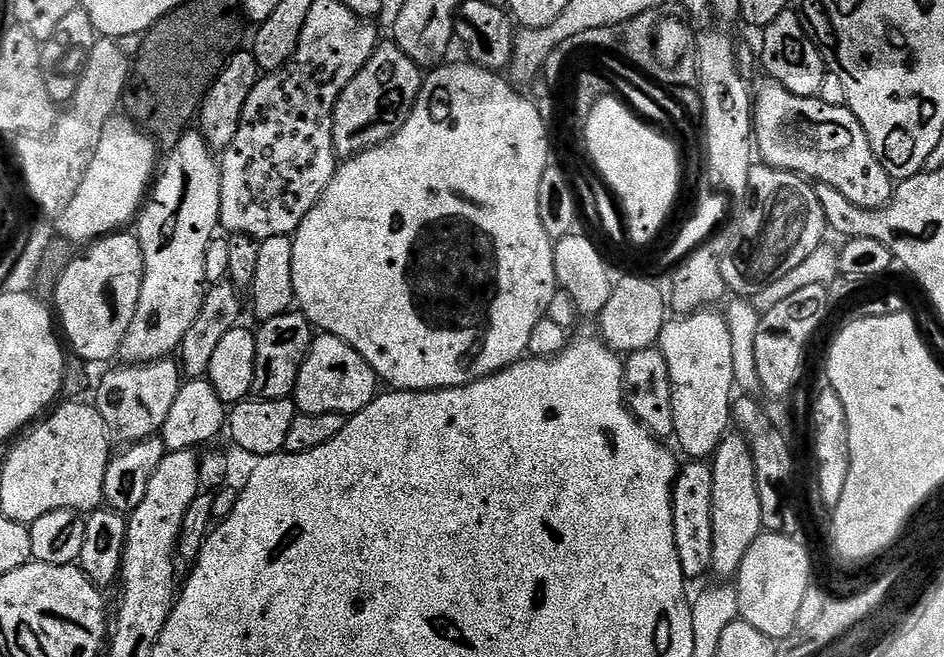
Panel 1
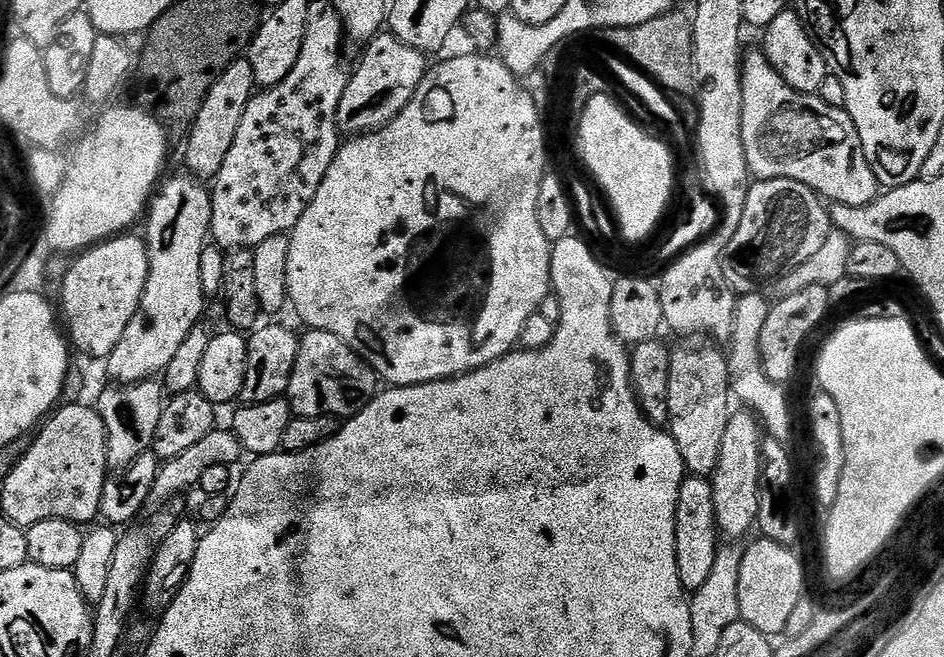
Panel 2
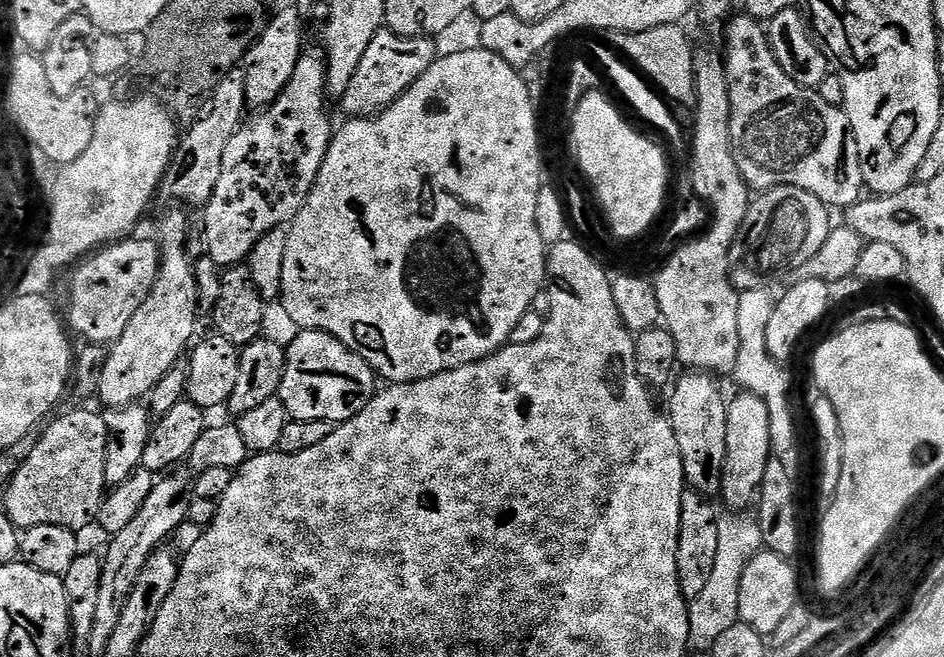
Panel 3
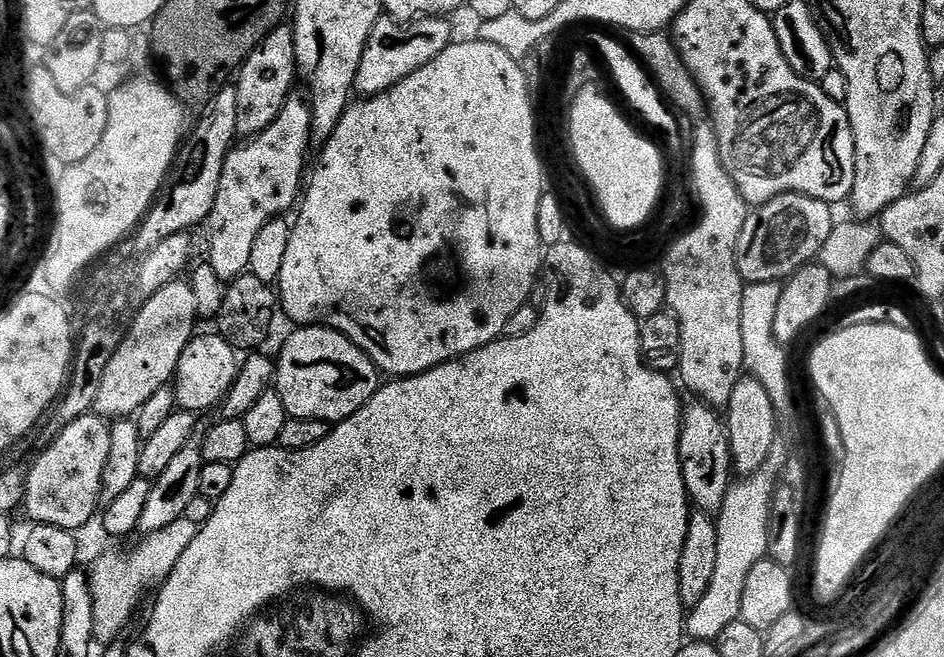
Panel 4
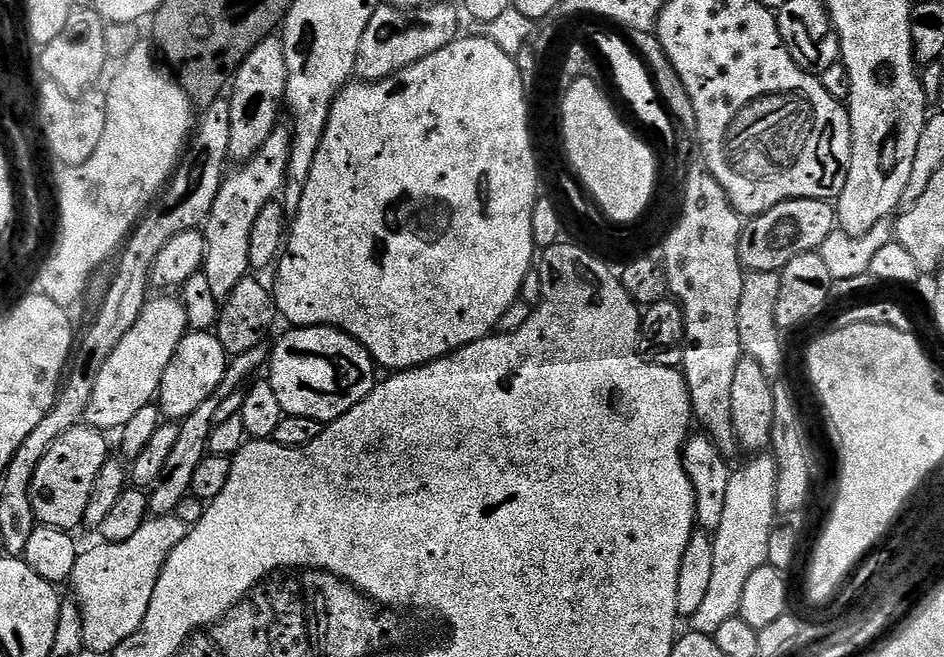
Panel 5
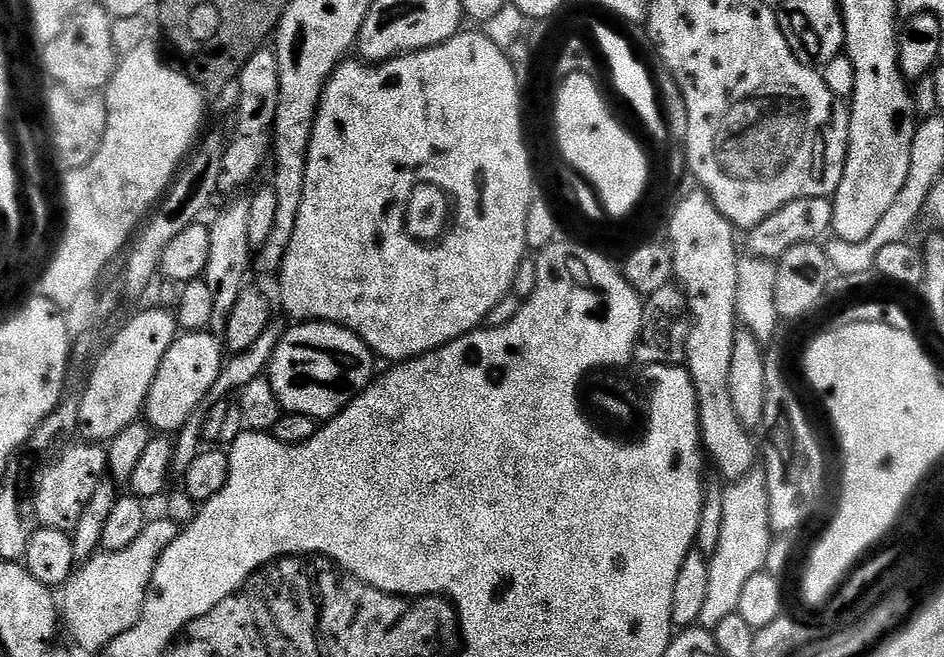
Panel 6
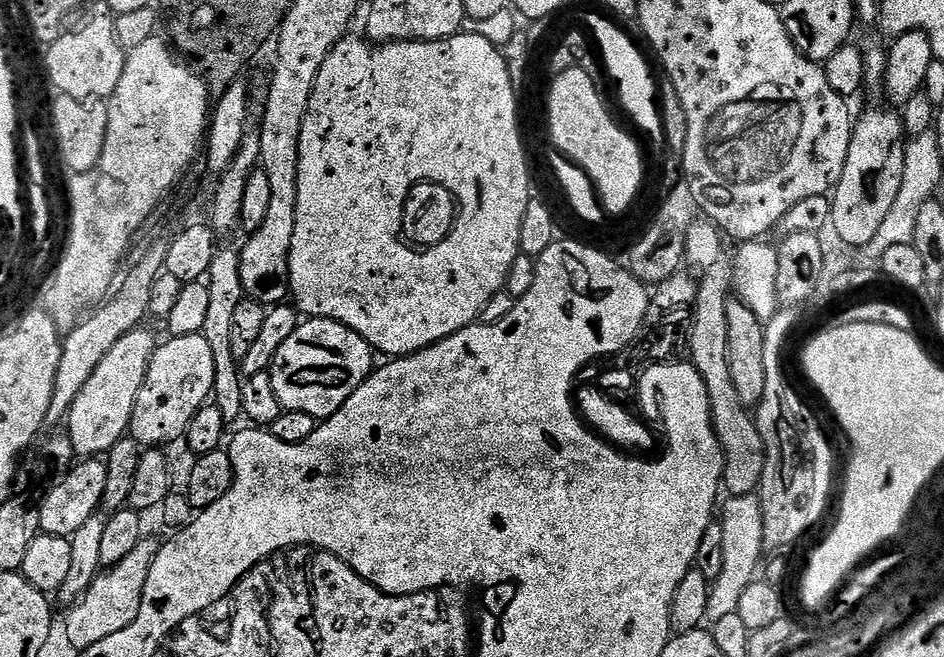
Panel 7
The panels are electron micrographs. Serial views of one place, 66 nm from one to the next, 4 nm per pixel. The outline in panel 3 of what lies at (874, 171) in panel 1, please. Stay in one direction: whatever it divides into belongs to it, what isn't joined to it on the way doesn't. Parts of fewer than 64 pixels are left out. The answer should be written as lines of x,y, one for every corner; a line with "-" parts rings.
736,14
729,19
726,31
728,33
724,36
722,55
732,107
732,152
736,155
738,170
749,189
763,190
777,188
779,184
789,184
814,194
814,198
833,209
851,208
865,195
866,189
858,158
858,142
843,107
826,102
826,98
822,98
817,89
794,82
794,78
790,78
786,70
782,70
761,21
747,14

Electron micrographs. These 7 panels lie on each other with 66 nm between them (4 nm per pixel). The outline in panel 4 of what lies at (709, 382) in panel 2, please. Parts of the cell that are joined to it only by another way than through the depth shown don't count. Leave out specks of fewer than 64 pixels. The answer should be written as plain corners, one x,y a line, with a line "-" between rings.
692,402
683,409
680,422
680,465
688,499
701,512
717,514
726,501
728,488
734,481
732,451
728,445
728,429
721,413
703,402

